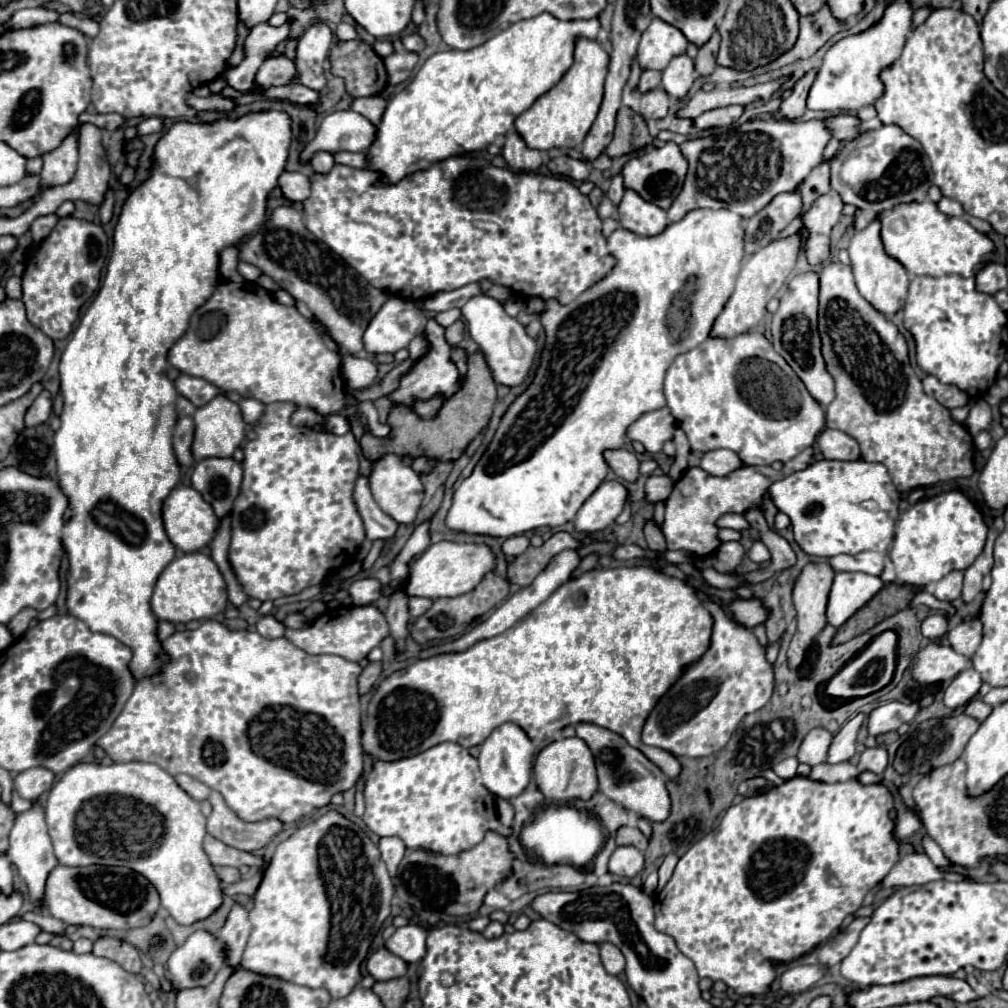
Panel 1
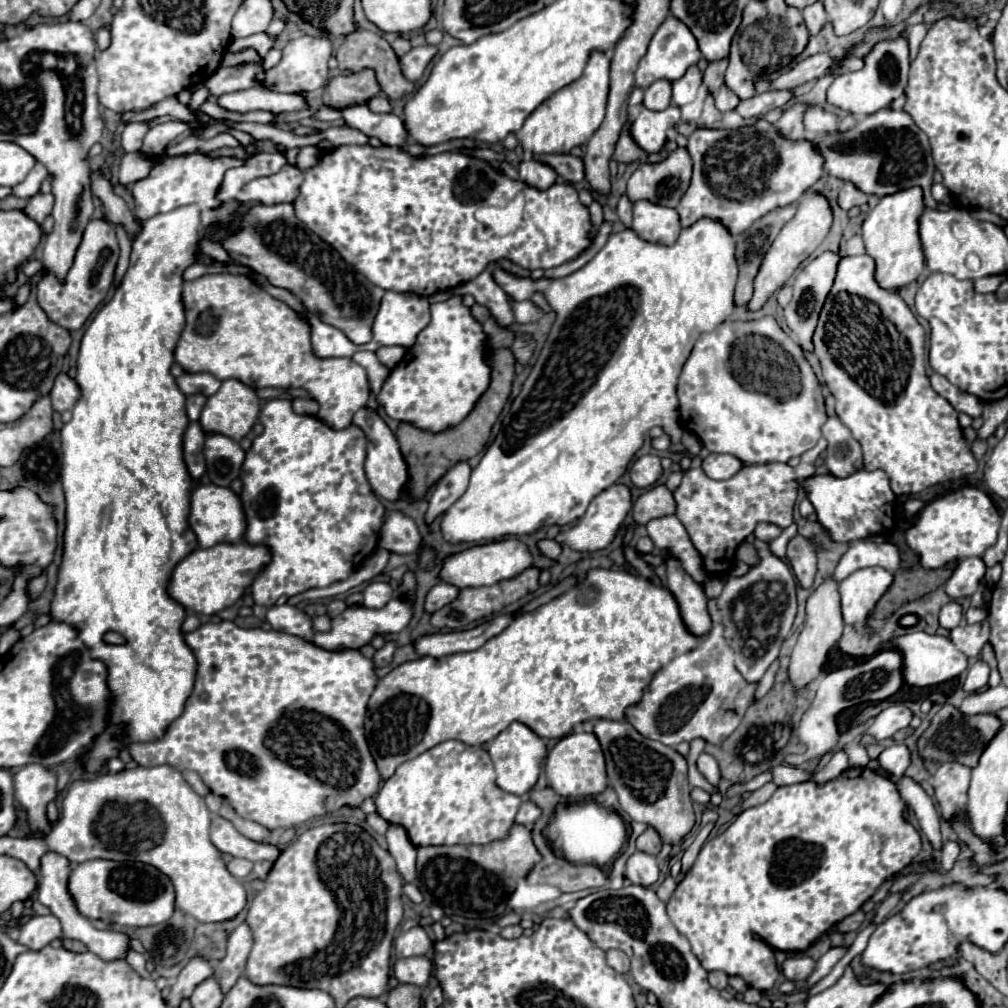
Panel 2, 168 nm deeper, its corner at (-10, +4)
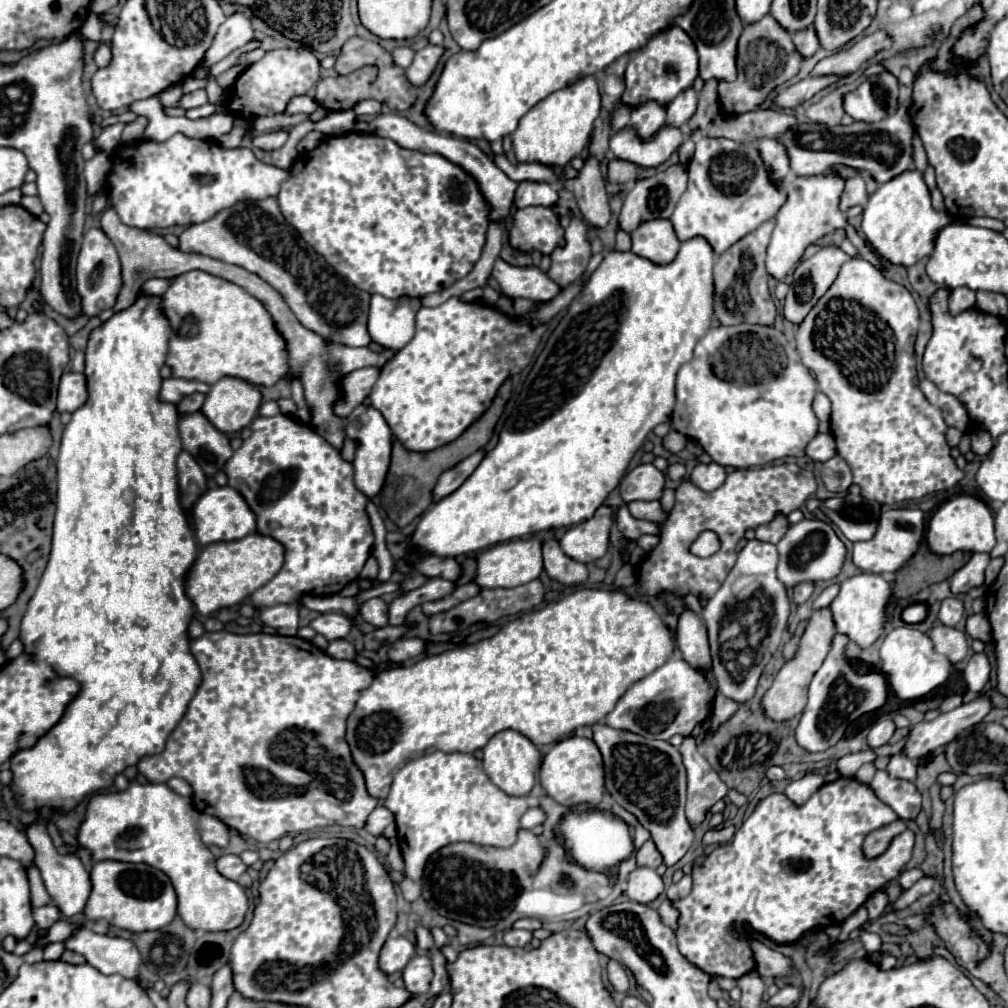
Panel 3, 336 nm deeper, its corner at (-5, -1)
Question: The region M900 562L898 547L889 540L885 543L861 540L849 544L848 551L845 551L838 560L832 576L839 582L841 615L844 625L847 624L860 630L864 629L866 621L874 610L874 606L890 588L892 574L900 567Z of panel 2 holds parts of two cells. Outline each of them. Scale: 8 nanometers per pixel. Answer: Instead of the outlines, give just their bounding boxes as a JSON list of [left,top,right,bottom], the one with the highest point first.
[[832,540,900,582],[839,567,892,629]]

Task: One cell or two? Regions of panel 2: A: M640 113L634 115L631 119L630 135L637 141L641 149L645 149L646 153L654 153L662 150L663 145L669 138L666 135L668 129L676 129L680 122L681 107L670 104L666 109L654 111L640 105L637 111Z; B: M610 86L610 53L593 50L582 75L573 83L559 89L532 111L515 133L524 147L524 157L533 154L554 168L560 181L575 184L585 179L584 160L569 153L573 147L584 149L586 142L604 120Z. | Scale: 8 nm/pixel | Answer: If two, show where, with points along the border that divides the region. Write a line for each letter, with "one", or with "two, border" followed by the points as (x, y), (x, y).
A: one
B: two, border (568, 152), (549, 152), (539, 156)

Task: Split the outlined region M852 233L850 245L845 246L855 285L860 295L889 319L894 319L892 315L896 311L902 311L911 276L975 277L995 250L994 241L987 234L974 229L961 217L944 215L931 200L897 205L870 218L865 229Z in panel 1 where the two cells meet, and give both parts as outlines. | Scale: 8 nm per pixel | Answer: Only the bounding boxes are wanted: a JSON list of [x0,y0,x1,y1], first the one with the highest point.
[[876,200,995,277],[846,217,911,319]]

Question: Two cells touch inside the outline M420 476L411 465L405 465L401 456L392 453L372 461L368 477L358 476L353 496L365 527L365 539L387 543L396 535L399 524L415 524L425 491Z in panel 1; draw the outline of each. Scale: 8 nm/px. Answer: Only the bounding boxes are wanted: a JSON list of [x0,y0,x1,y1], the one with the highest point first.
[[367,453,425,526],[353,476,399,543]]

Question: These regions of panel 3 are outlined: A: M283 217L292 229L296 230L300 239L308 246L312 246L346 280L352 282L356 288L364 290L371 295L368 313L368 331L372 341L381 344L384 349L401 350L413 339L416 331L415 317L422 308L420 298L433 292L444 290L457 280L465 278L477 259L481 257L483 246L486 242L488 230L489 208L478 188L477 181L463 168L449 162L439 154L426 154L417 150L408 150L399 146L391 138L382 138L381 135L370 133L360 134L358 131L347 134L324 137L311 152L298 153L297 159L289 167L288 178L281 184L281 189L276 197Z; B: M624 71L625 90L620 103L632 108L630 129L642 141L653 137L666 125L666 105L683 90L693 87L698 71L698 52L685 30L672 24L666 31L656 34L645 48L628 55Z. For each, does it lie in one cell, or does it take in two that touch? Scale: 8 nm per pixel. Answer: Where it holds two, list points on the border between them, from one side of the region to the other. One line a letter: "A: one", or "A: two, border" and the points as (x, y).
A: two, border (371, 295), (379, 293), (390, 298), (412, 296), (419, 299)
B: two, border (665, 107), (650, 100), (643, 105), (632, 108)

